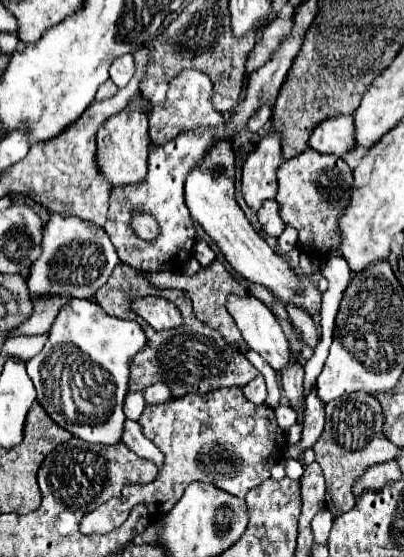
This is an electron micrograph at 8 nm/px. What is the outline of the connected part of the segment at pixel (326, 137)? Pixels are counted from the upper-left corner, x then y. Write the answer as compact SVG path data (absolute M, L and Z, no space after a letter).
M336 115L316 125L308 139L308 147L318 153L334 153L340 157L342 153L352 151L352 139L352 115Z

